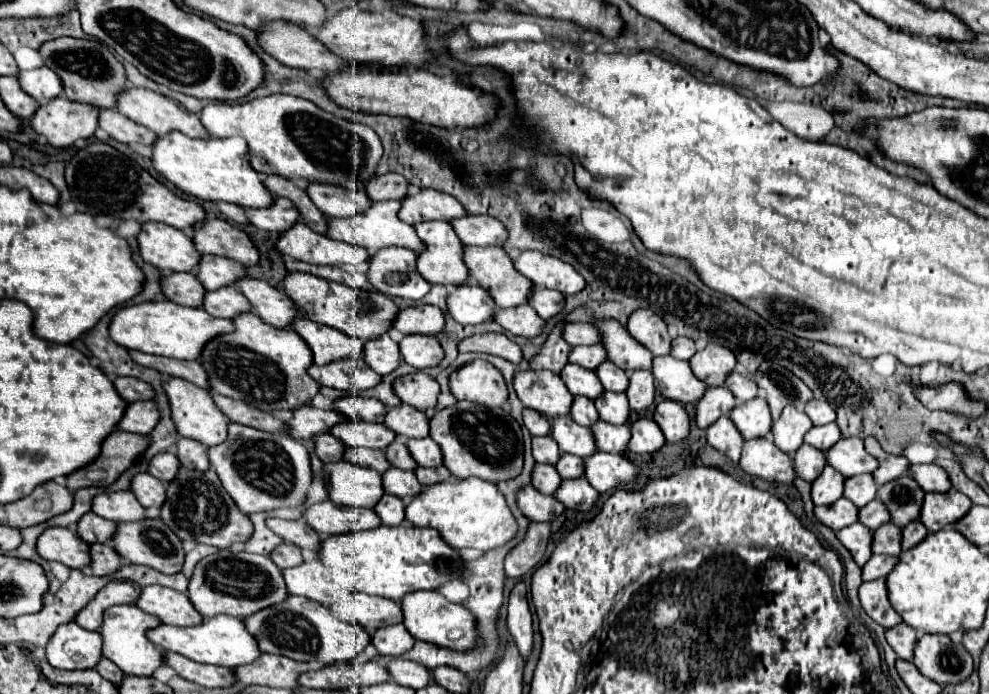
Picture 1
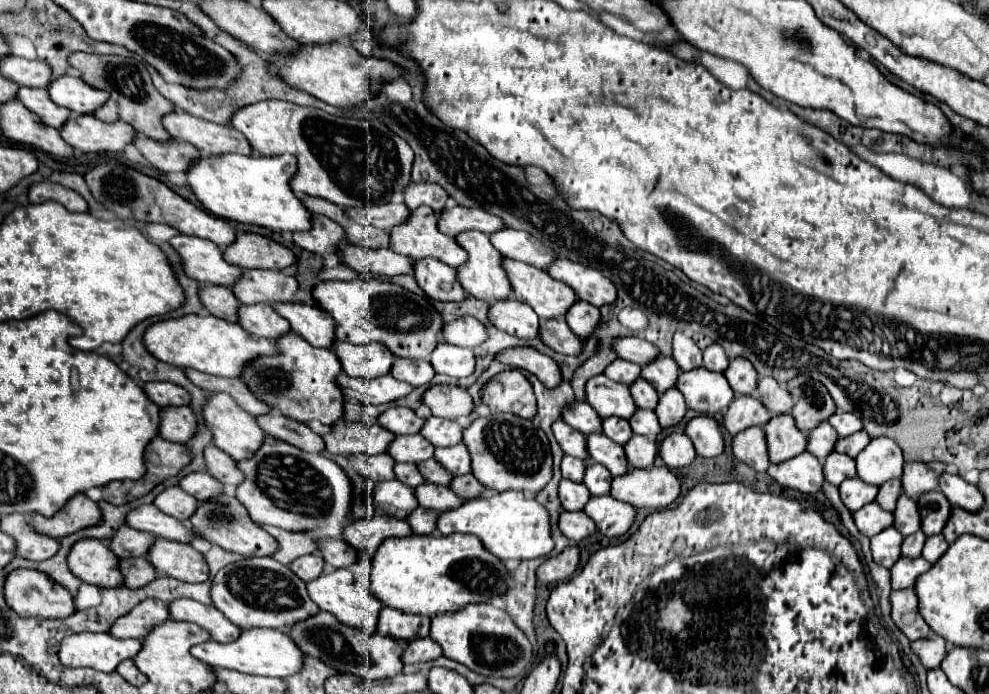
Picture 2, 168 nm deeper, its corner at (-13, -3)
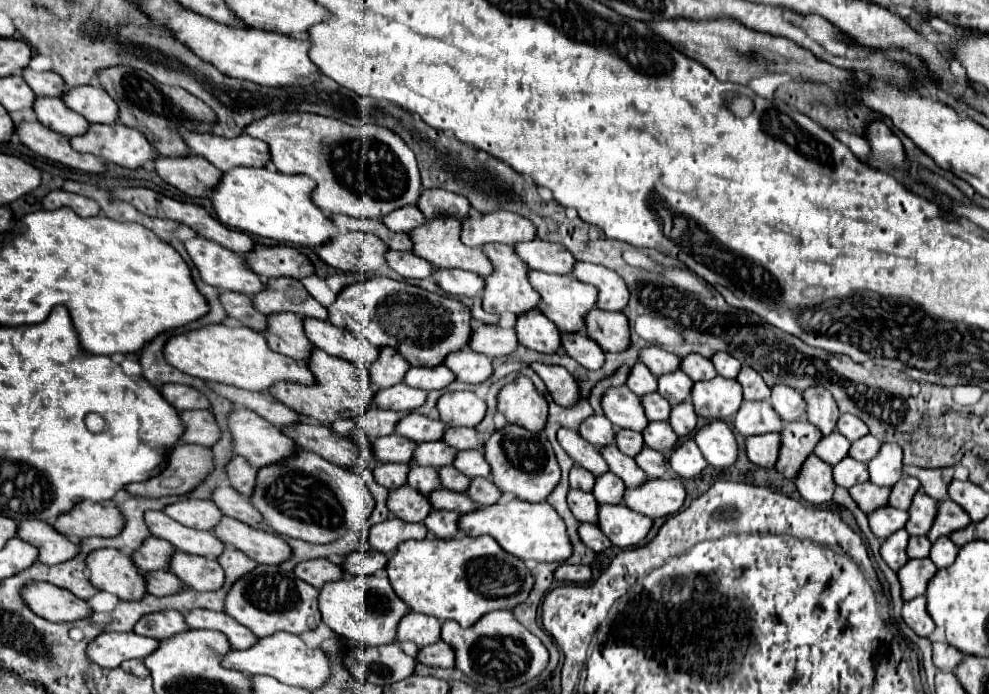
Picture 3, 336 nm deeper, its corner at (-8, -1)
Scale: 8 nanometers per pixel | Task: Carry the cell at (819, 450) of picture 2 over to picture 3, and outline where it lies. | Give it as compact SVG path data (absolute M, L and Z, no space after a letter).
M839 431L835 435L827 435L823 437L817 447L815 447L815 455L821 457L825 463L829 465L835 465L839 463L841 459L845 459L849 455L849 447L851 447L851 441L845 439Z

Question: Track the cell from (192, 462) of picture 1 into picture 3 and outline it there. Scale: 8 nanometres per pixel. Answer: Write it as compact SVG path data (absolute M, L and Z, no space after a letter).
M235 455L229 461L229 465L227 465L227 475L229 475L229 483L231 483L233 489L237 489L239 493L243 493L245 497L251 497L253 495L257 469L251 467L247 459Z

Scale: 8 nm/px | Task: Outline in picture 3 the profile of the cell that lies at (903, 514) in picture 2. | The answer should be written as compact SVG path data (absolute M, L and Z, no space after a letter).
M919 491L915 495L915 503L911 503L911 519L907 521L909 535L927 535L933 521L937 517L937 501L931 499L927 493Z

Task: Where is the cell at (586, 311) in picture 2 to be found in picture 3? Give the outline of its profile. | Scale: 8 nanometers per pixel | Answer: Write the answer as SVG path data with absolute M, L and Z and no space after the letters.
M595 309L587 317L587 337L593 337L603 351L623 353L631 347L629 319L623 313Z

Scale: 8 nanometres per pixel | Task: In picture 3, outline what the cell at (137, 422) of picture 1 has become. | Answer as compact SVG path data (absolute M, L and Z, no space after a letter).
M185 411L181 413L185 423L185 433L181 437L183 443L197 443L213 447L221 439L221 429L211 411Z

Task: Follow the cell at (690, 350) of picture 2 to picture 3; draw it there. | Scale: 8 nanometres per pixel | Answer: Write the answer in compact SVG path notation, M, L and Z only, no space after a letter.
M687 355L683 357L681 361L681 369L693 379L693 381L707 381L707 379L713 379L717 377L717 371L713 367L713 363L701 355Z

